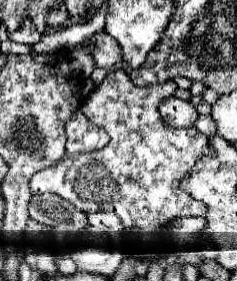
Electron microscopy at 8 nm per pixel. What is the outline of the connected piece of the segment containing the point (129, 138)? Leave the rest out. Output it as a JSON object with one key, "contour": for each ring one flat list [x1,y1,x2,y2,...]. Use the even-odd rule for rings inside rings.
{"contour":[[112,72,106,76,102,84,98,84,82,102,82,112,84,116,94,122,96,126,102,126,108,136,110,144,100,150,100,152,88,152,80,156,66,154,56,166,50,166,48,170,40,170,40,174,32,176,30,190,32,194,44,194,44,192,54,192,68,200,72,206,78,210,88,212,114,212,126,228,136,228,140,234,154,234,160,226,168,224,172,218,178,216,204,216,204,204,196,202,184,190,180,190,178,182,182,176,192,170,196,164,196,158,204,154,212,154,208,146,208,138,200,134,196,128,170,128,162,122,158,104,172,96,176,92,174,82,162,82,154,86,144,86,138,88,130,82,126,72]]}

